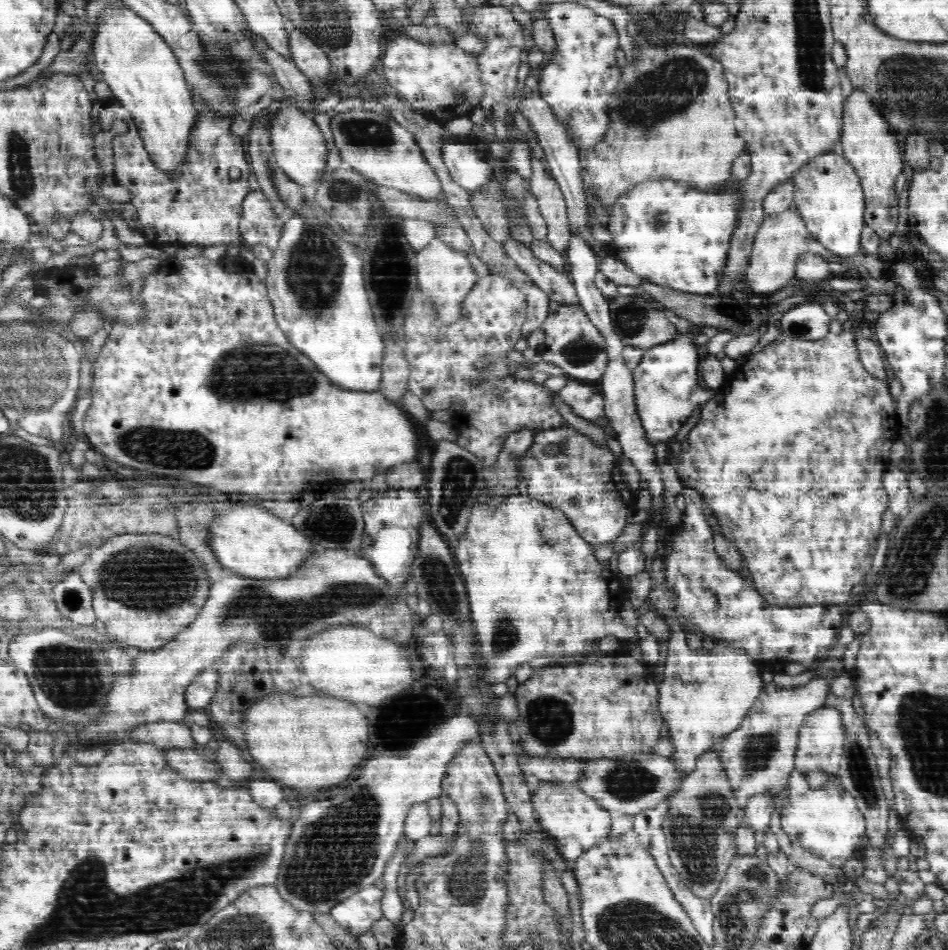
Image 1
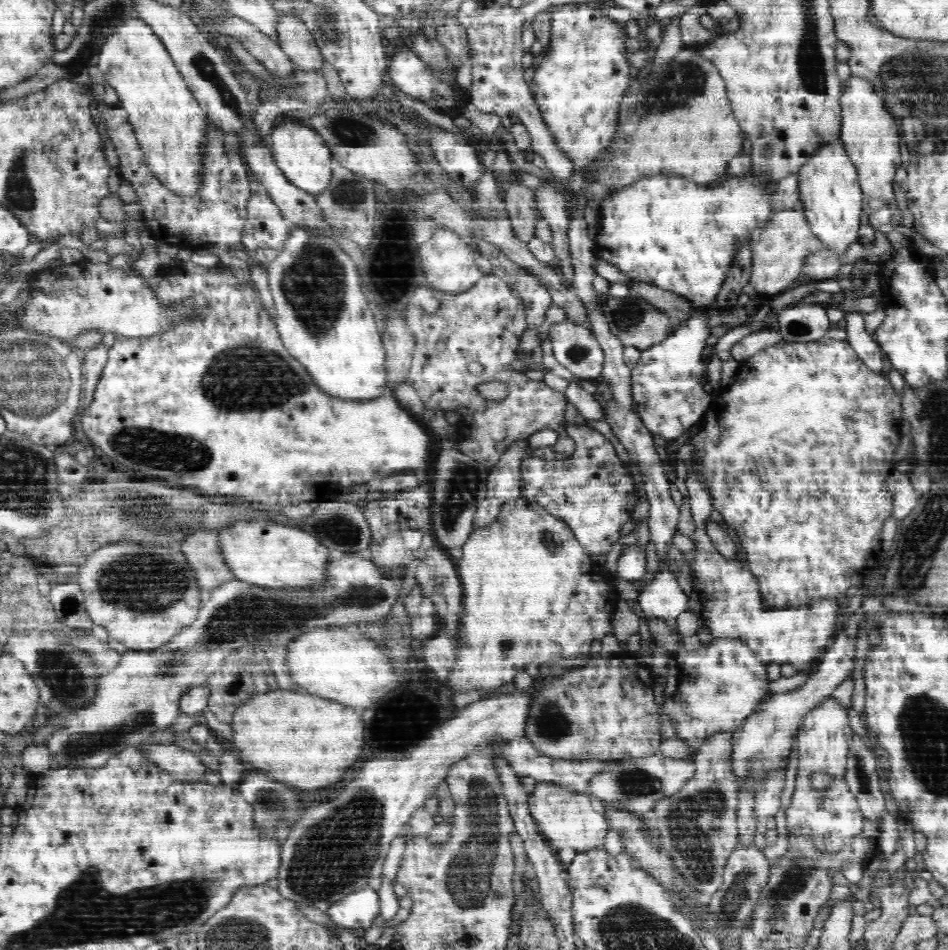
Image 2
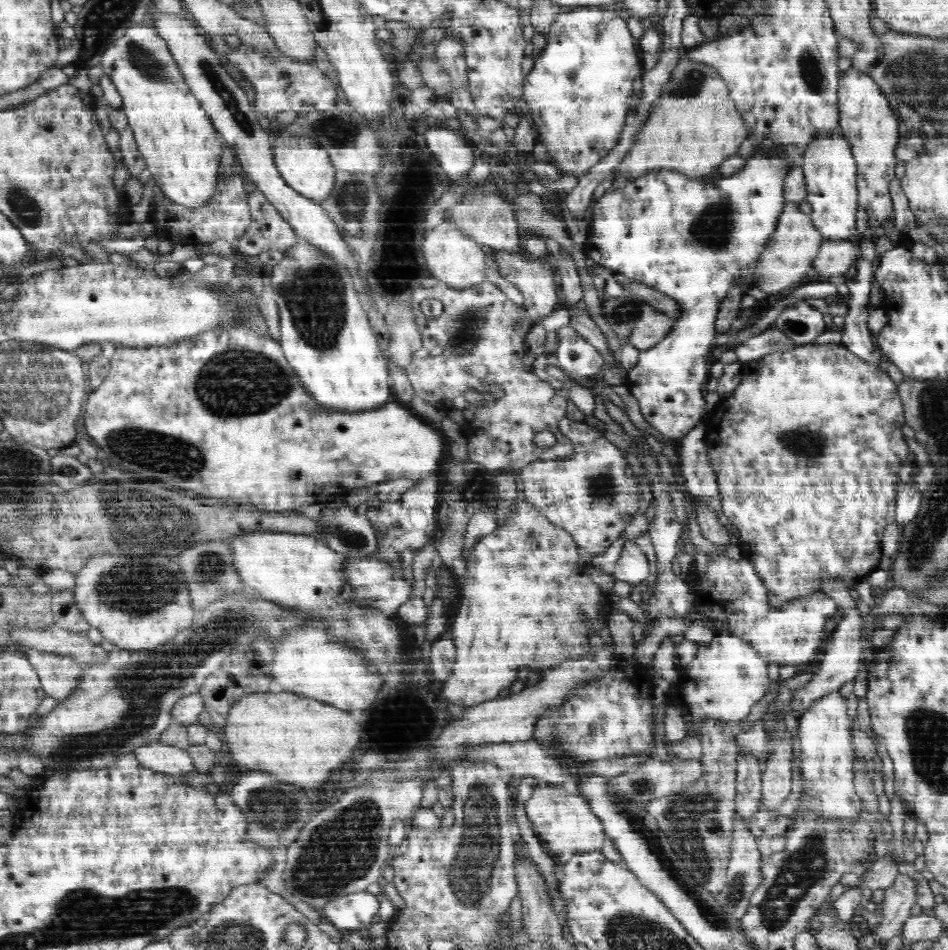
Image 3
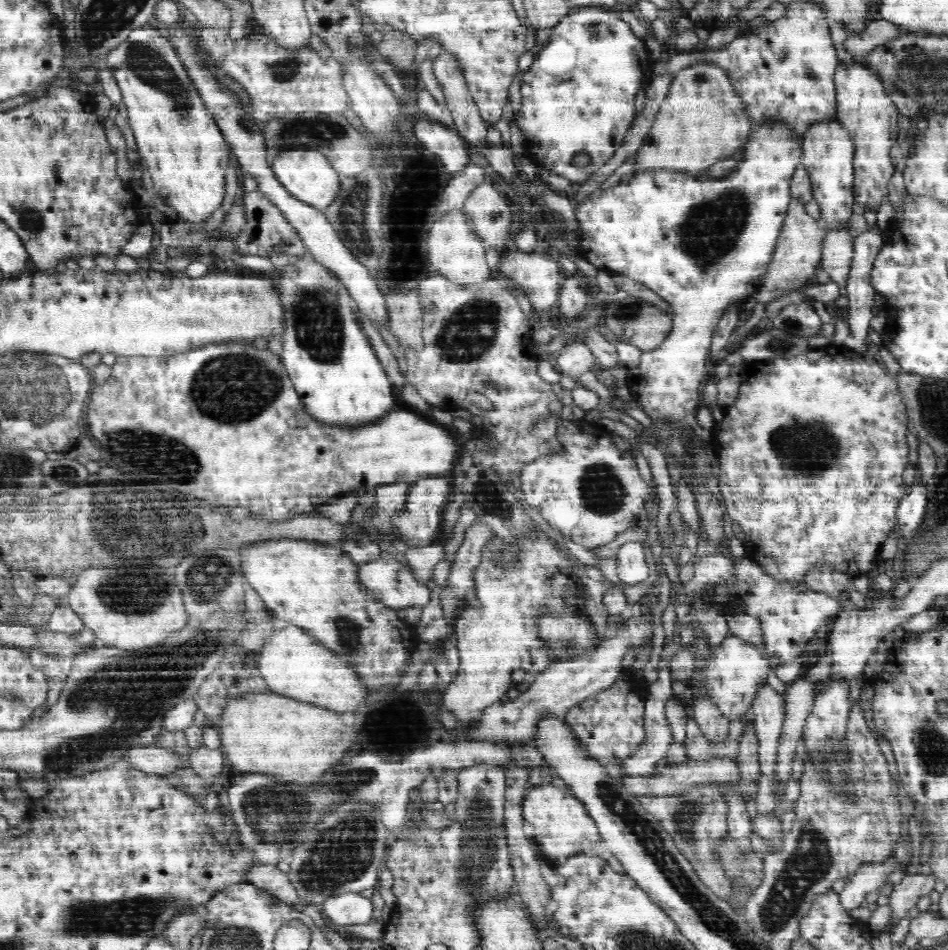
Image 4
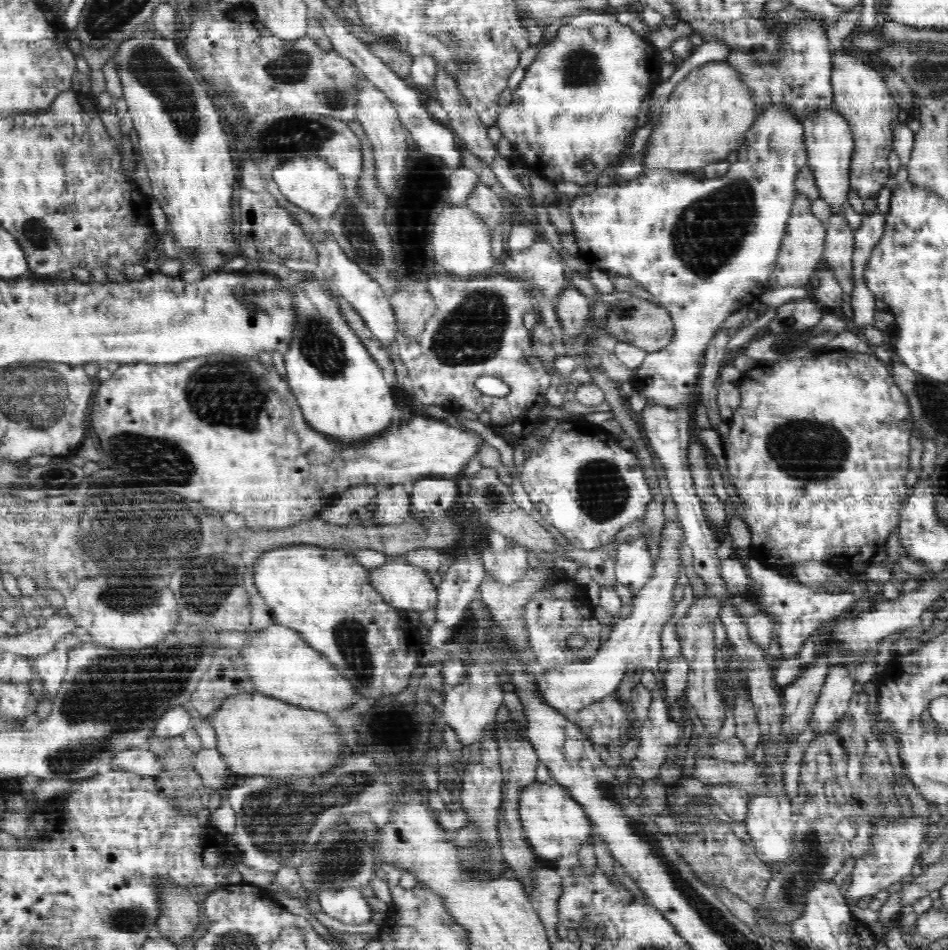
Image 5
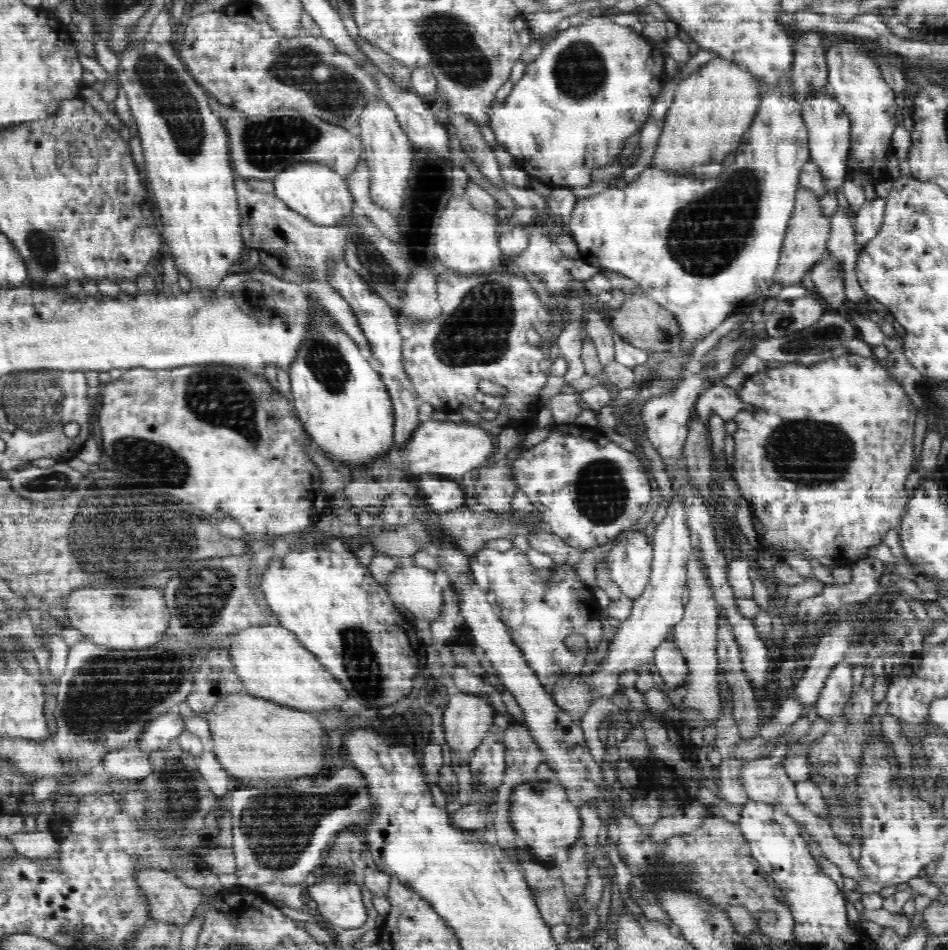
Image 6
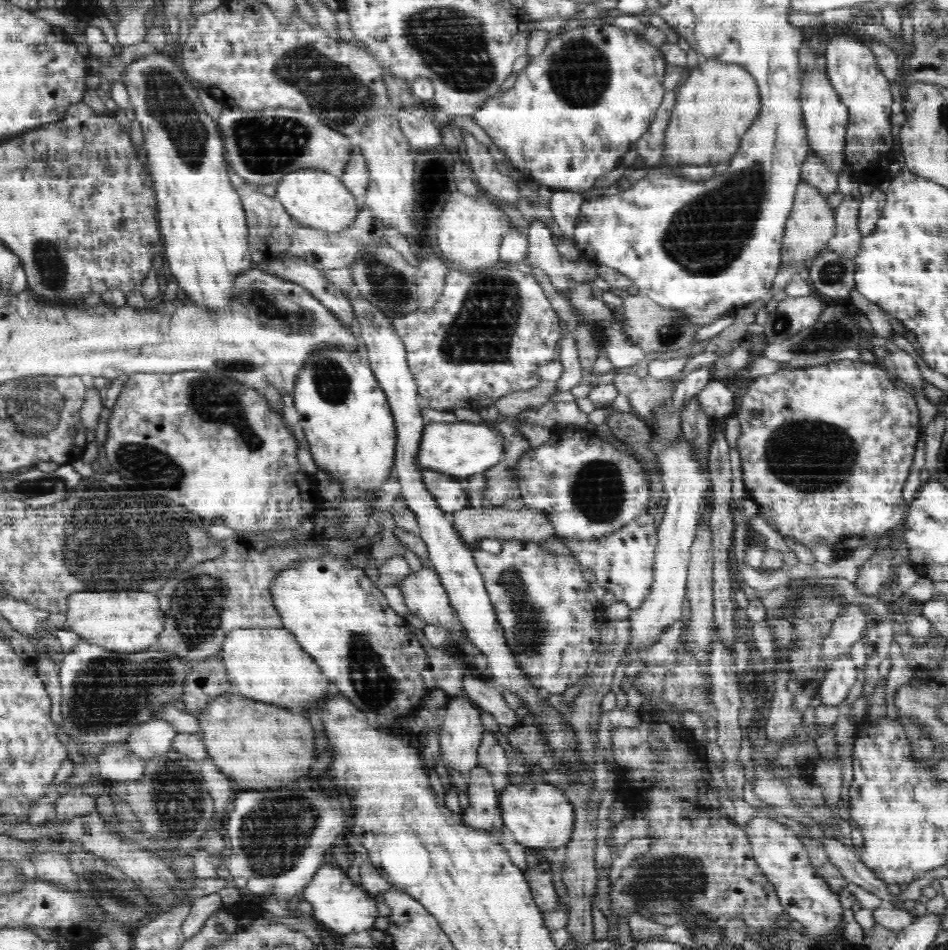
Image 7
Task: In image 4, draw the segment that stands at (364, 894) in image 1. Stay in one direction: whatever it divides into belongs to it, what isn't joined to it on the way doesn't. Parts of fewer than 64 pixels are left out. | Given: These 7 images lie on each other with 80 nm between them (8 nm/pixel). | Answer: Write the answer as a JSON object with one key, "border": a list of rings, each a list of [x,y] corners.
{"border":[[[344,893],[328,898],[320,906],[320,911],[334,929],[342,931],[346,926],[368,924],[372,903],[360,893]]]}

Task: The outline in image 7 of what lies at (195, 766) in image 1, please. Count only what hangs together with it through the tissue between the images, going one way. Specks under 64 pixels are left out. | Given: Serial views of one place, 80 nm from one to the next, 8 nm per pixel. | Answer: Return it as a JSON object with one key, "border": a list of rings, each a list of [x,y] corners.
{"border":[[[124,743],[102,748],[97,754],[95,768],[105,780],[122,782],[138,780],[144,774],[145,764],[146,761],[134,756]]]}

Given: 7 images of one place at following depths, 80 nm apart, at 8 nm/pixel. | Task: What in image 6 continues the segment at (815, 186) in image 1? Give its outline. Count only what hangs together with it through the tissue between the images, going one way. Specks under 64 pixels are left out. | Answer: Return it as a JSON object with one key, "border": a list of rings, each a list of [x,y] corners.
{"border":[[[830,94],[808,98],[804,103],[801,115],[807,128],[809,158],[826,181],[825,192],[836,195],[838,188],[842,190],[844,178],[847,177],[847,164],[851,153],[851,122]]]}

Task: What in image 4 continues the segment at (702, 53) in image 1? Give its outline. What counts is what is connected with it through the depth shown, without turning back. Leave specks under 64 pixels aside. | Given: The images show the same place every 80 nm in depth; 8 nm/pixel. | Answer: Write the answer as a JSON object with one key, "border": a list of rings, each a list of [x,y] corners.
{"border":[[[696,63],[675,73],[666,100],[660,104],[652,127],[636,152],[636,166],[640,170],[670,168],[696,176],[696,172],[732,156],[744,146],[752,129],[752,121],[740,97],[733,92],[732,81],[725,76],[724,69],[714,64]]]}

